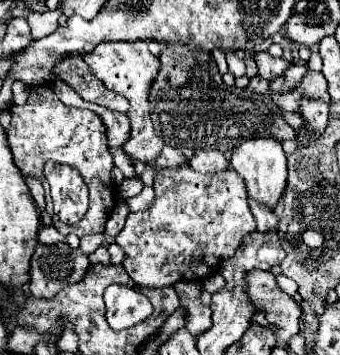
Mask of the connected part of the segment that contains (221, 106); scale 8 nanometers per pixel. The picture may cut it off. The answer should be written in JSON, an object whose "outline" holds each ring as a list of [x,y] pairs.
{"outline":[[[165,49],[161,55],[161,69],[157,81],[151,87],[151,103],[155,105],[151,109],[155,133],[163,139],[165,145],[177,149],[231,151],[235,145],[241,145],[243,141],[255,137],[275,137],[279,141],[295,139],[295,129],[285,123],[279,113],[279,107],[269,97],[253,95],[239,87],[227,87],[209,53],[191,53],[191,49]]]}

